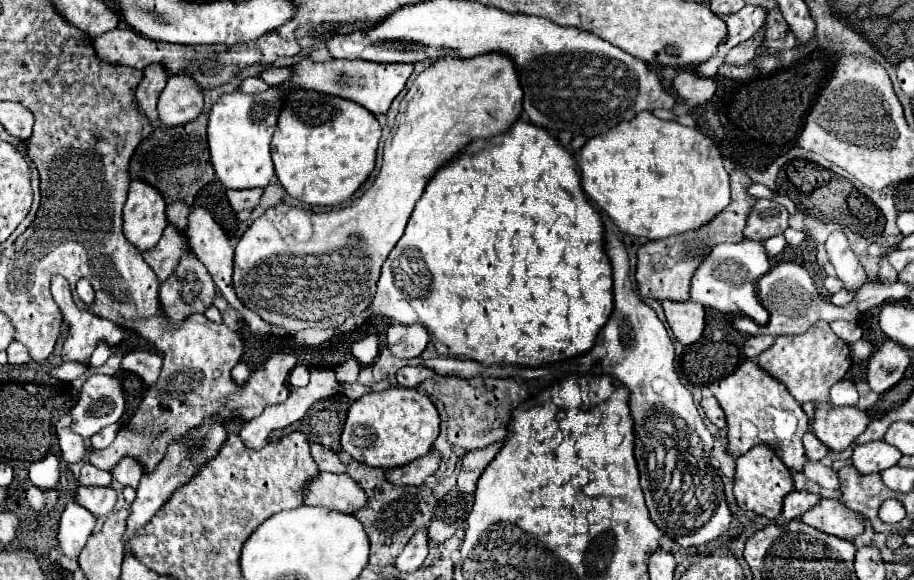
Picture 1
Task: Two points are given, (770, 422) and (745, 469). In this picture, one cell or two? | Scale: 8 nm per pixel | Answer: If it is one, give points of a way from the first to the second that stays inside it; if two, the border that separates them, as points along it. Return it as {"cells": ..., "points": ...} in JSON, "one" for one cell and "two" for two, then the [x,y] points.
{"cells":"two","points":[[736,457],[747,454],[752,448],[759,445],[770,446],[778,455],[778,458],[784,462],[786,468],[789,468],[791,471]]}

